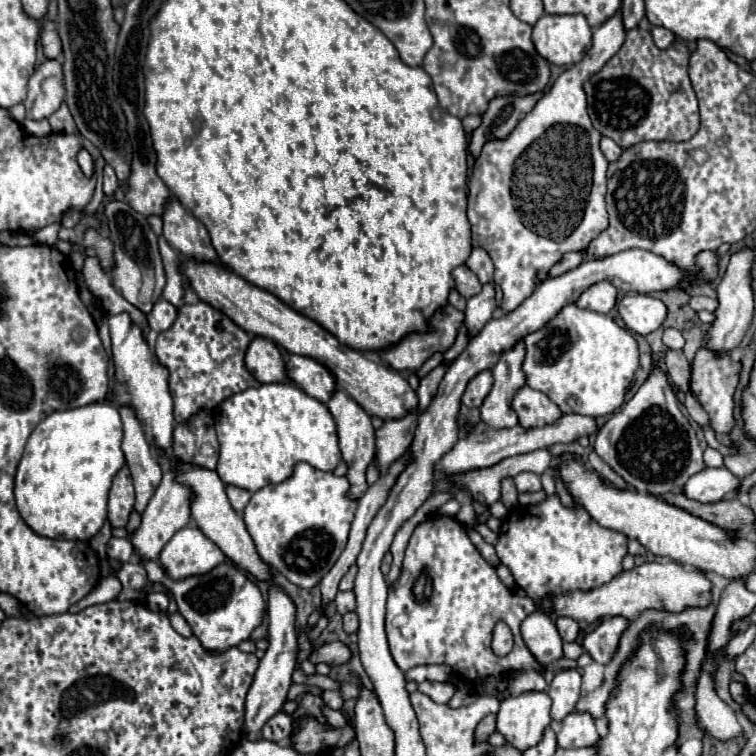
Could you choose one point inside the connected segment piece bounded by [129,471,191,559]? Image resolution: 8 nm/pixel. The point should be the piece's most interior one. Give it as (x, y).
(168, 511)

